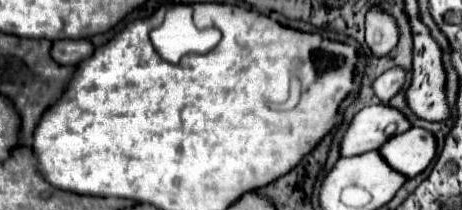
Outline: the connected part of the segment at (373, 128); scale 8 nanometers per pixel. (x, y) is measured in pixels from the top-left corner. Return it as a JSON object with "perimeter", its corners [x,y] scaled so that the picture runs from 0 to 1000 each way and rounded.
{"perimeter":[[[833,495],[790,505],[764,552],[734,686],[734,733],[747,752],[747,743],[773,743],[816,714],[842,657],[833,629],[842,590],[855,600],[855,638],[868,638],[890,610],[877,552],[855,514],[842,514]]]}

